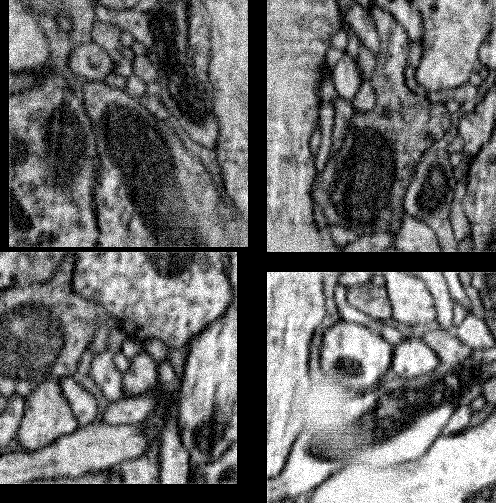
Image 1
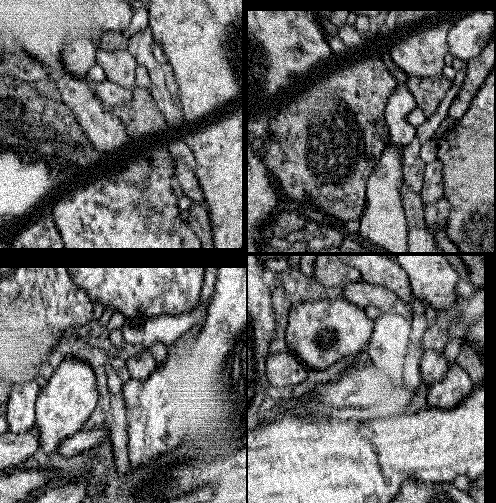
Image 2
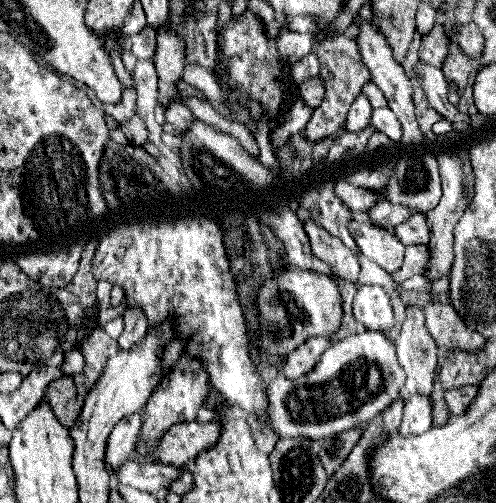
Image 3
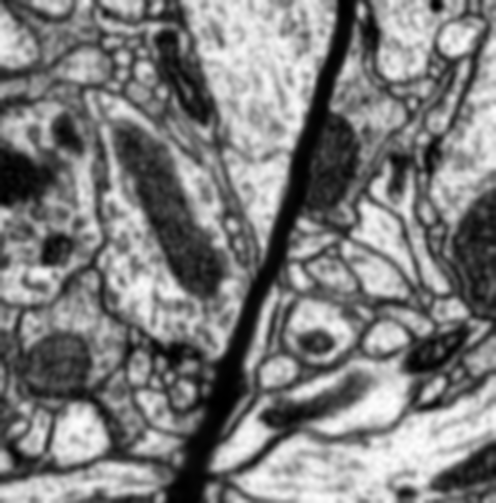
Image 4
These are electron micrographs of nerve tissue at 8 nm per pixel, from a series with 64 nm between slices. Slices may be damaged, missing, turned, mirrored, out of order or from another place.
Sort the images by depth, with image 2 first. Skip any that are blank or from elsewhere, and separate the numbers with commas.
2, 4, 1, 3

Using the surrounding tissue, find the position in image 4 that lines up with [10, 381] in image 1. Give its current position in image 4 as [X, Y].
[36, 404]

